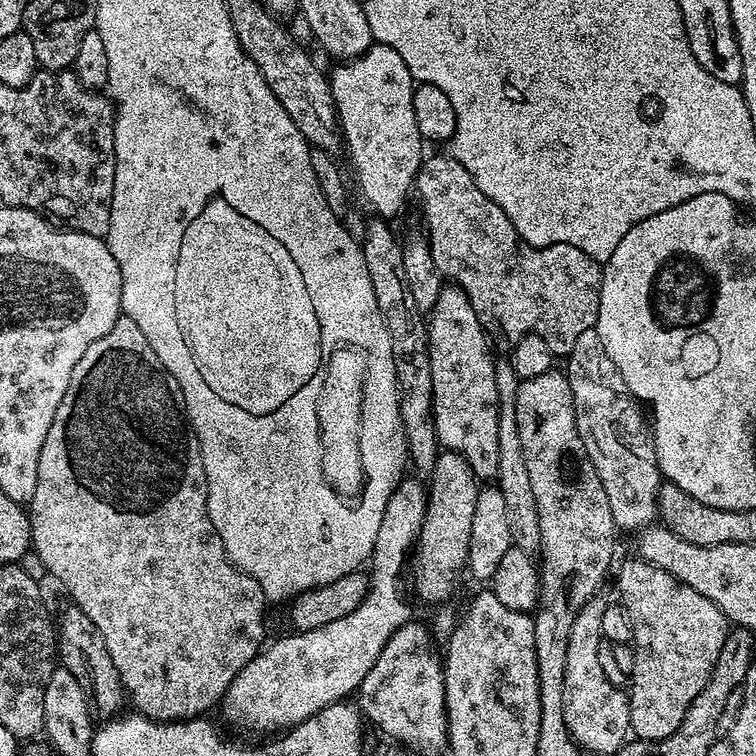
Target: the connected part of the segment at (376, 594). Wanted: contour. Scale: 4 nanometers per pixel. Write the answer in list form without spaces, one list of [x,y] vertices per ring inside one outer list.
[[[411,478],[401,480],[394,494],[390,494],[390,502],[386,502],[378,534],[374,537],[370,583],[362,606],[346,614],[346,618],[334,618],[334,622],[326,622],[314,630],[293,631],[292,636],[261,647],[259,654],[238,670],[224,695],[224,716],[234,727],[248,732],[280,734],[295,724],[306,722],[306,718],[331,704],[341,703],[359,689],[366,674],[370,674],[370,666],[378,662],[378,654],[382,654],[386,642],[413,619],[408,605],[410,584],[406,573],[427,509],[425,485]]]

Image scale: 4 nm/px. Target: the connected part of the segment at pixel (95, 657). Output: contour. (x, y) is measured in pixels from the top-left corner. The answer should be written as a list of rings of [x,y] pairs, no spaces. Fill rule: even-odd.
[[[74,603],[67,605],[61,616],[58,616],[58,660],[74,678],[78,678],[78,686],[86,694],[88,704],[92,707],[92,715],[97,721],[111,720],[121,715],[123,704],[126,704],[124,683],[118,674],[118,666],[110,658],[110,650],[106,650],[106,642],[102,642],[102,634],[86,614]]]

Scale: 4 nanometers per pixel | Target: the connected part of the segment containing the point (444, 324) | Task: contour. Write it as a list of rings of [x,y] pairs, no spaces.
[[[441,287],[432,311],[427,313],[428,345],[430,346],[432,417],[440,445],[447,451],[458,453],[471,464],[477,479],[493,479],[498,466],[497,380],[495,357],[488,349],[488,336],[484,333],[480,313],[474,310],[470,298],[461,288]]]

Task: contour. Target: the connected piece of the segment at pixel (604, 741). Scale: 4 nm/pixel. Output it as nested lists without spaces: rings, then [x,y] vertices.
[[[600,598],[587,600],[576,612],[574,626],[570,626],[570,642],[566,642],[566,682],[564,683],[564,721],[573,740],[585,749],[593,748],[596,752],[619,753],[630,736],[630,706],[628,692],[620,689],[608,677],[604,664],[600,661],[600,644],[602,645],[602,626],[604,625],[605,601]]]

